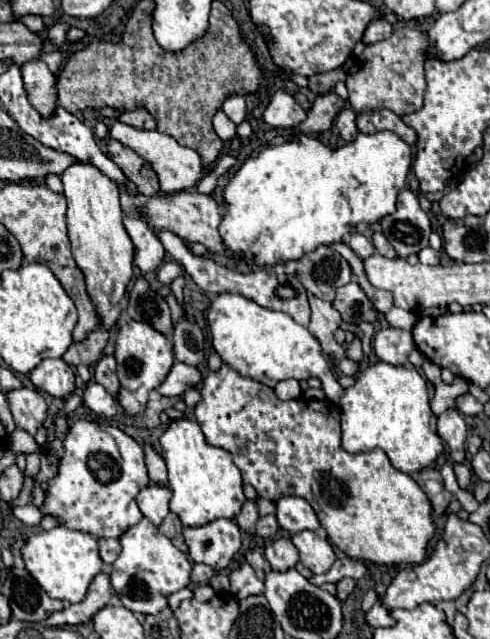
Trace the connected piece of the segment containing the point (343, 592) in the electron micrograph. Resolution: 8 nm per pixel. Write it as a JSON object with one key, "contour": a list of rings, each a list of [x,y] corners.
{"contour":[[[344,577],[344,579],[340,579],[340,581],[336,583],[336,589],[338,589],[336,597],[338,597],[340,601],[344,601],[344,599],[346,599],[346,597],[352,593],[354,585],[356,585],[356,581],[354,581],[354,579],[350,579],[350,577]]]}

